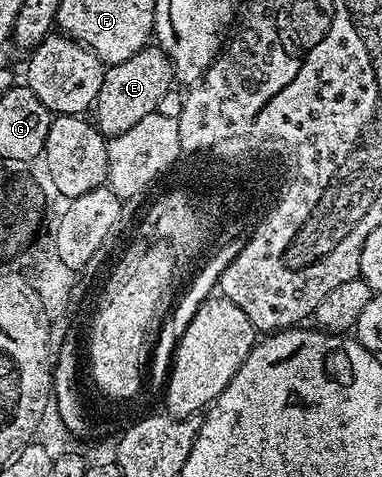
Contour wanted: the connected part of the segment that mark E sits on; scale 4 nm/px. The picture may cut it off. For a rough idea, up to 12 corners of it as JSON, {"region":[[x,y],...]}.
{"region":[[163,49],[107,68],[92,110],[104,138],[155,112],[175,84]]}

